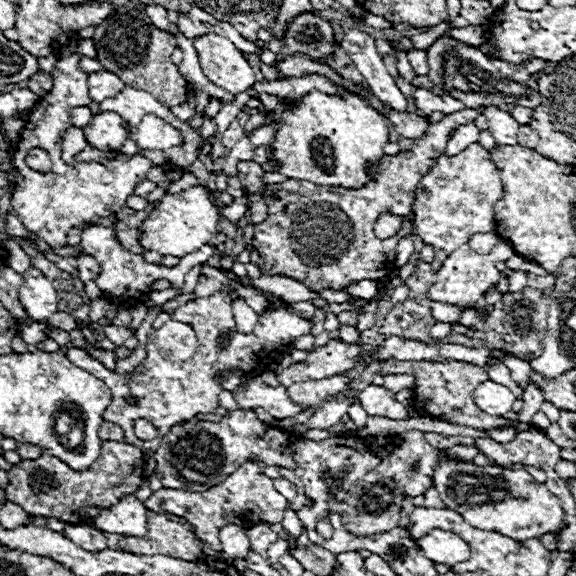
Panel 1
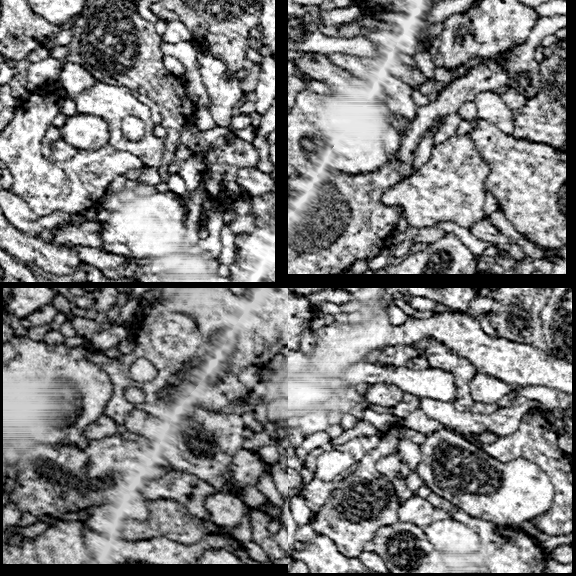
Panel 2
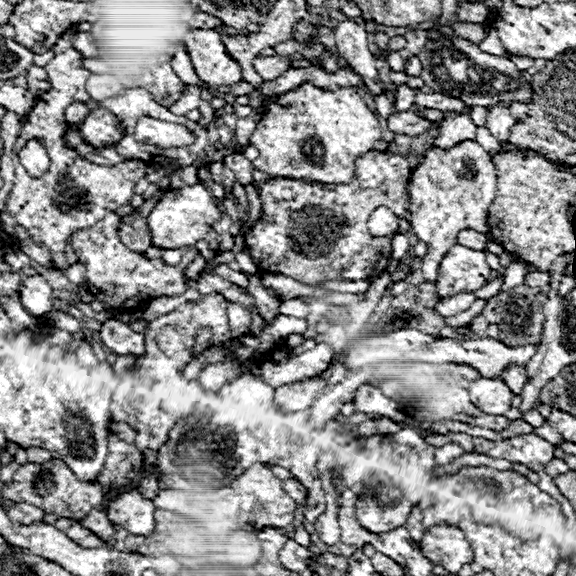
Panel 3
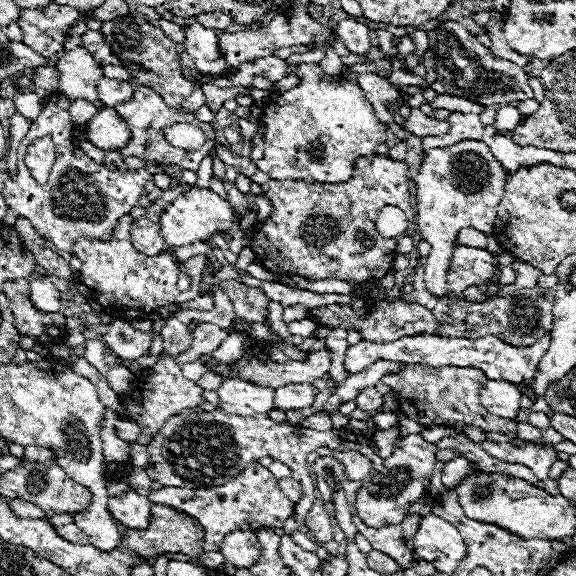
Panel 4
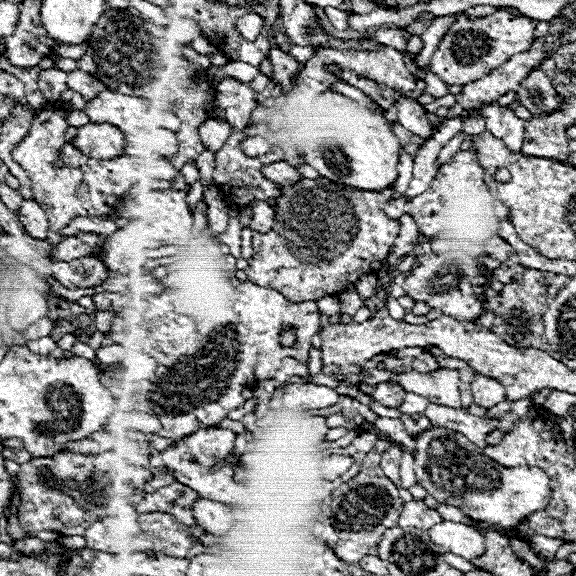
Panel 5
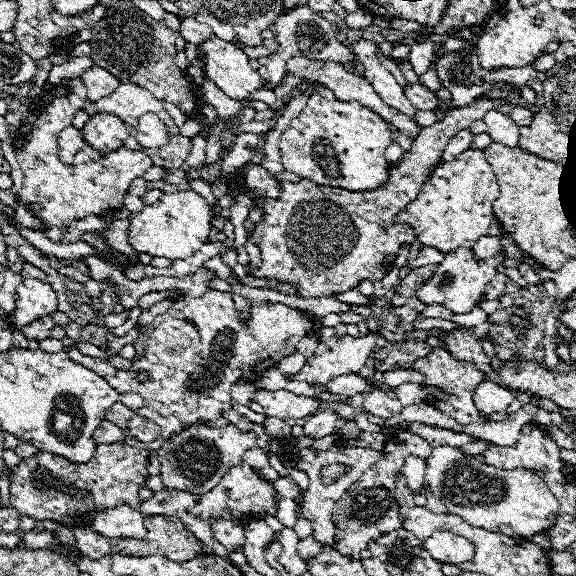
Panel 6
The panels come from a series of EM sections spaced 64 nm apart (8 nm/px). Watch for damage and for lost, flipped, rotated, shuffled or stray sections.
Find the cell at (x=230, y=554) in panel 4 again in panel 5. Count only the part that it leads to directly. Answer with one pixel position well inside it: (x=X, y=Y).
(x=215, y=518)

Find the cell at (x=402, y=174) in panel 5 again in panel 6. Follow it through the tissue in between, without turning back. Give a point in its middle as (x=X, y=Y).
(x=395, y=155)

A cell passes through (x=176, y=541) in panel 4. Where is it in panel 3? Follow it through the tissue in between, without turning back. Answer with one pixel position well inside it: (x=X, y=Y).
(x=174, y=537)

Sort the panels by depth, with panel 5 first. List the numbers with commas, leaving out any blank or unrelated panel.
5, 2, 6, 1, 3, 4

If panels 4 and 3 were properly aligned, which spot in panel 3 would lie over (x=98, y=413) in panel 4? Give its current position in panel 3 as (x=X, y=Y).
(x=104, y=414)

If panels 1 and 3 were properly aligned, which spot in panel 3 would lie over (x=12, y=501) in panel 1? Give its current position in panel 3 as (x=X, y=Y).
(x=18, y=503)

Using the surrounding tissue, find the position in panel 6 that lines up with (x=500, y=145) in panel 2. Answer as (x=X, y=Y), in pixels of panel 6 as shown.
(x=507, y=165)

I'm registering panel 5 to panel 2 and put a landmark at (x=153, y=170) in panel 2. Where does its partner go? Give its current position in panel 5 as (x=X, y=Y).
(x=169, y=163)

